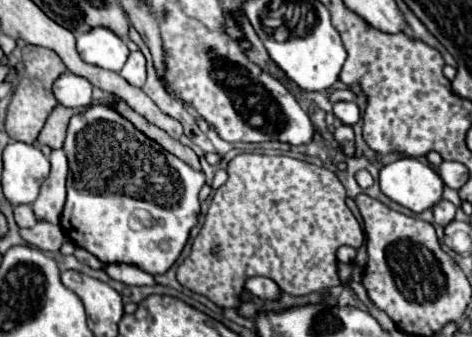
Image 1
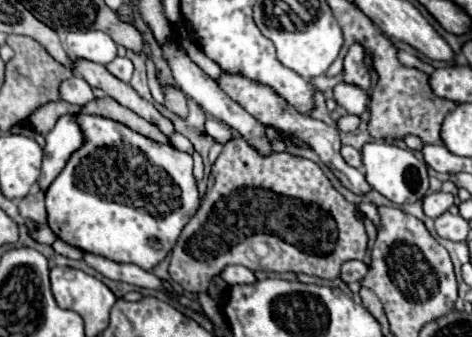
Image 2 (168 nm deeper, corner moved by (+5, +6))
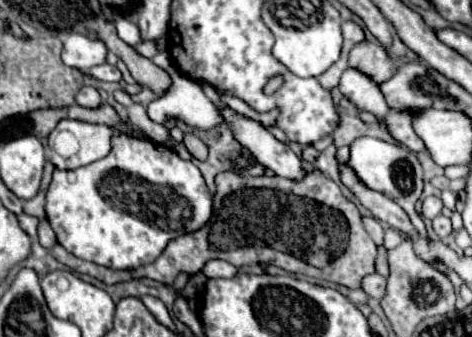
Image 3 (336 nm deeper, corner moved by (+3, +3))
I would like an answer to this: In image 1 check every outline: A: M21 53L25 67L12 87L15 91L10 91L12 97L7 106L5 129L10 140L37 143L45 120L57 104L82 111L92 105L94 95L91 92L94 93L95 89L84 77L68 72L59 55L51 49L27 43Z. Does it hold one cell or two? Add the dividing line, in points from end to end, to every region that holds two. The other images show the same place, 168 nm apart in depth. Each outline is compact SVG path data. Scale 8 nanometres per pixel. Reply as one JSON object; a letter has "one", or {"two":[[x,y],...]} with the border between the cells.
{"A":{"two":[[67,72],[64,72],[53,83],[51,88],[54,98],[58,103]]}}

